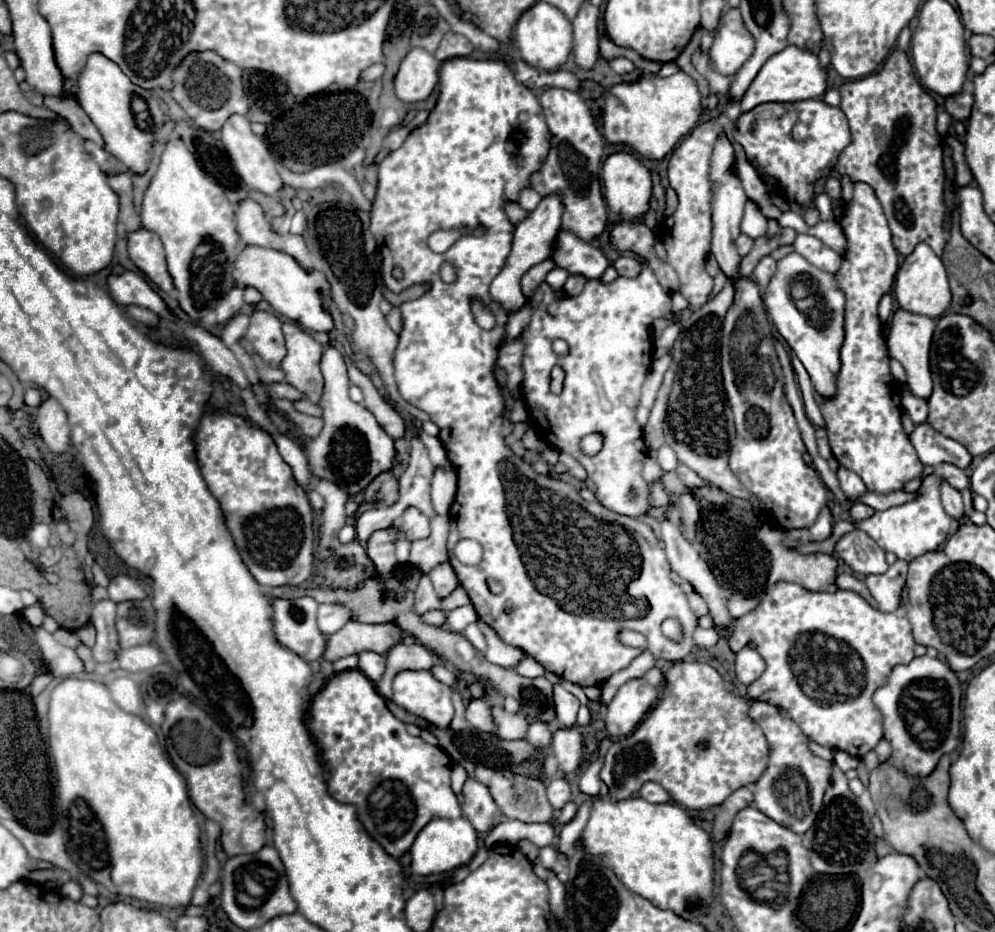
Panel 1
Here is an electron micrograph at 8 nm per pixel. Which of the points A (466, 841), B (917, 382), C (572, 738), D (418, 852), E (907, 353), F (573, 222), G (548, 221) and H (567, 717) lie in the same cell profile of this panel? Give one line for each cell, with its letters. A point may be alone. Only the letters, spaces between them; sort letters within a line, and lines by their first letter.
A D
B E
C
F
G
H

